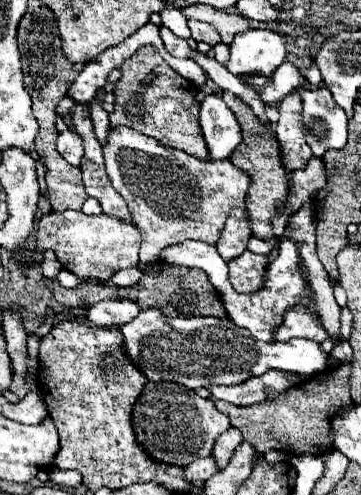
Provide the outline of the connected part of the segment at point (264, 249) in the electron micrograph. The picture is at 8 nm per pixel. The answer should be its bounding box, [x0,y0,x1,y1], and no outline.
[247,238,281,256]

